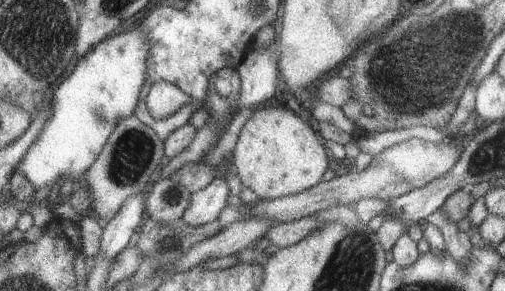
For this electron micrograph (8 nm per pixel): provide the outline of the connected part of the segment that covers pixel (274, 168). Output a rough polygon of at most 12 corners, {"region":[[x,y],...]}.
{"region":[[256,109],[232,154],[259,200],[320,184],[332,153],[302,116]]}

